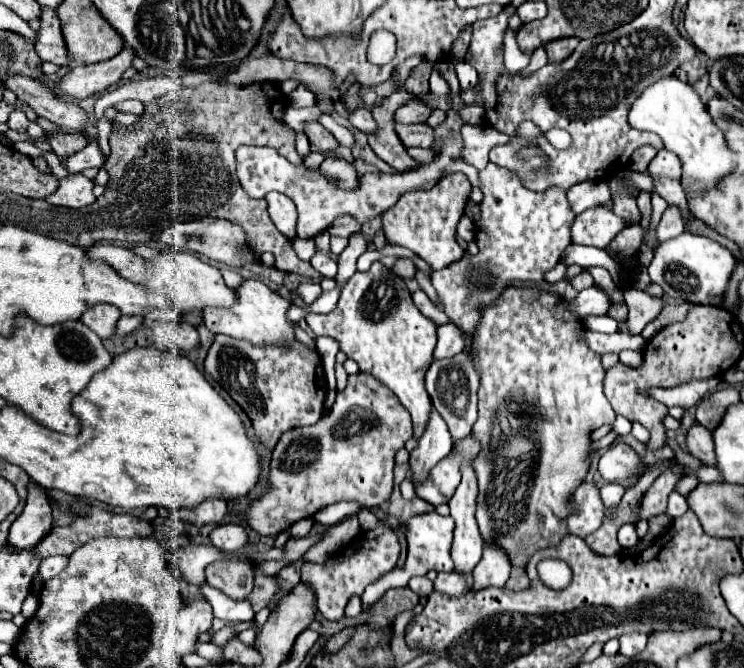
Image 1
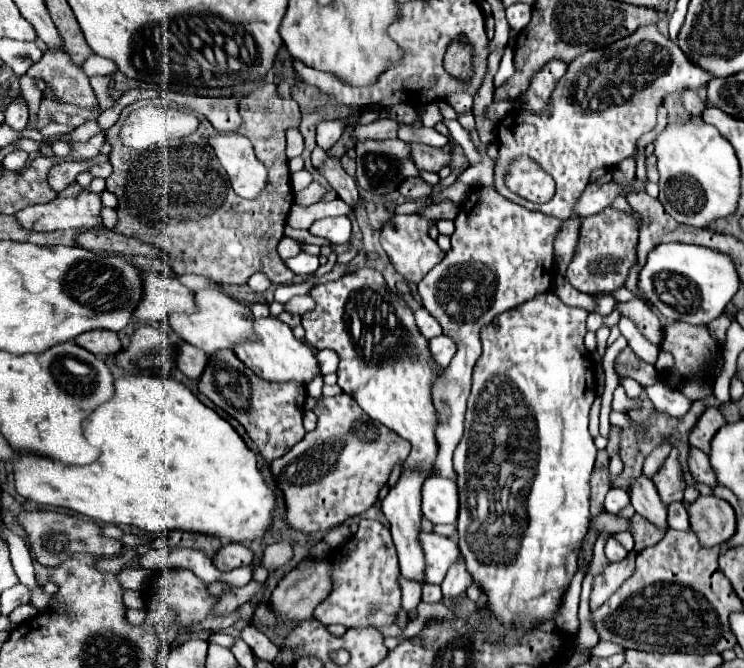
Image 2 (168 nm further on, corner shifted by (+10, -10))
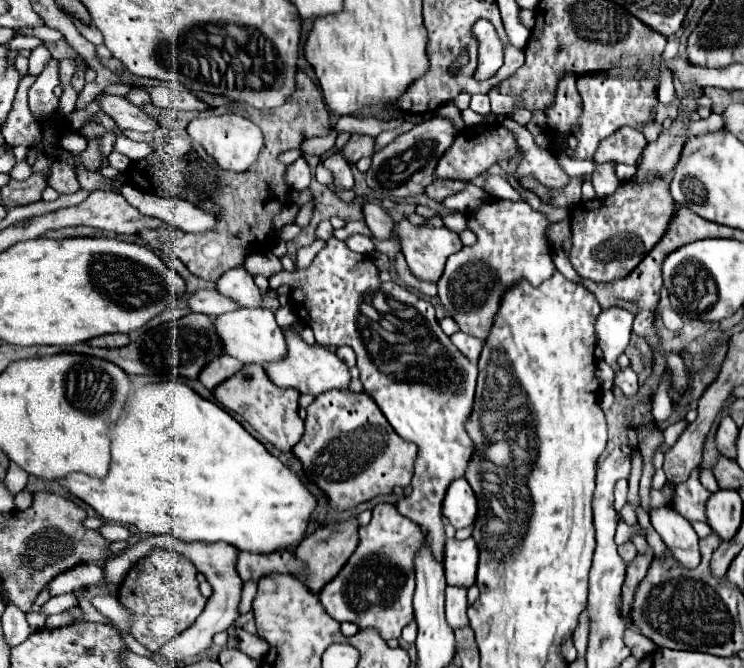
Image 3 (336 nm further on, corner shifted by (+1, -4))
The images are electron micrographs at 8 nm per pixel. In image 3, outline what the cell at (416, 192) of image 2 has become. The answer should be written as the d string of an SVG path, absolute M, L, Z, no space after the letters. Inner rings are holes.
M436 178L426 188L426 194L428 194L428 198L432 198L436 202L442 202L446 196L460 192L462 188L464 188L464 182L462 180L442 180L442 178Z

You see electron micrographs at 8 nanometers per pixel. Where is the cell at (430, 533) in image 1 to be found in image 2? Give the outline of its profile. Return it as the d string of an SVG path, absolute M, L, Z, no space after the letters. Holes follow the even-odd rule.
M435 532L431 534L421 534L421 544L425 552L425 562L427 562L427 572L425 578L429 584L441 584L449 566L457 562L459 558L459 546L455 540L439 536Z

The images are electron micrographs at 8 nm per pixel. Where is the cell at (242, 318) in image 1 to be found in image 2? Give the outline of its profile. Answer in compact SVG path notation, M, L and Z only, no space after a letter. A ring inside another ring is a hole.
M273 316L259 318L253 324L255 324L255 334L259 336L259 340L257 342L247 342L243 346L237 346L235 354L257 376L265 378L267 382L297 382L297 384L307 386L315 376L321 374L319 362L317 362L313 350L305 342L299 342L293 336L293 332L291 332L291 328L287 324L279 322Z

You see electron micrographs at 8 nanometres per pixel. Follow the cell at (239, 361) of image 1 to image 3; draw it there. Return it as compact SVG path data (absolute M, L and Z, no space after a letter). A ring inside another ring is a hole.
M258 364L242 366L240 372L220 382L212 392L214 398L224 404L224 408L240 414L264 440L268 440L280 452L290 452L304 436L304 420L298 416L300 392L296 388L278 388Z

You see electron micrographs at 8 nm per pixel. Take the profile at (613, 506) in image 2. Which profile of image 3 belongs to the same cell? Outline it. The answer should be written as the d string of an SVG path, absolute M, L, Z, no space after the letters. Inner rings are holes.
M618 480L616 488L614 488L614 496L616 496L614 508L616 510L622 510L622 506L626 504L626 496L628 496L628 482L626 480Z

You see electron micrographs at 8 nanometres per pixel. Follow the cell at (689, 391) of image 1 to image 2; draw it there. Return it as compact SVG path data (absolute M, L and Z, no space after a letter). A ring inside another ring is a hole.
M619 384L617 390L615 390L615 396L613 396L613 404L611 404L611 408L617 410L617 412L629 412L631 408L639 408L639 400L629 400L629 398L625 396L623 386Z

